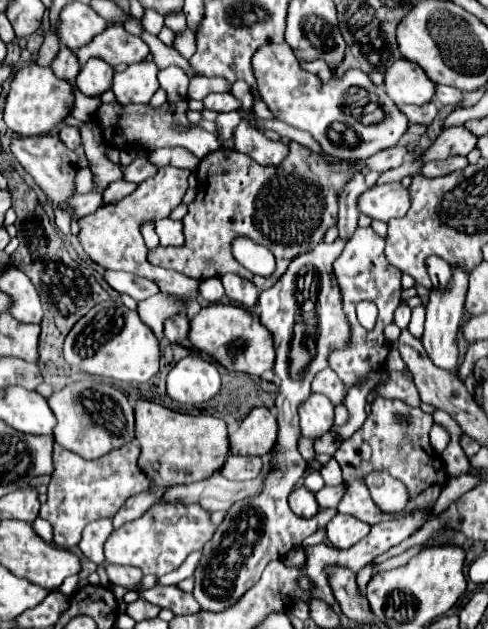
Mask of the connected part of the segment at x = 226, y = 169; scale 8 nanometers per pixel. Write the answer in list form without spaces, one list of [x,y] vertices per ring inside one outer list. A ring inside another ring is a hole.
[[[289,141],[289,155],[279,167],[263,167],[235,149],[221,147],[199,163],[197,197],[183,217],[185,247],[159,247],[149,253],[149,263],[179,271],[197,281],[237,273],[253,281],[259,291],[265,291],[285,273],[297,255],[311,251],[323,239],[325,231],[337,223],[337,199],[345,183],[353,177],[351,167],[361,173],[365,171],[365,167],[355,161],[327,163],[295,141]],[[235,235],[251,237],[273,251],[277,259],[273,277],[249,277],[249,271],[231,255]]]

